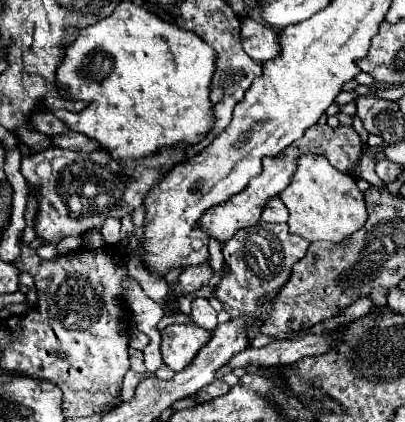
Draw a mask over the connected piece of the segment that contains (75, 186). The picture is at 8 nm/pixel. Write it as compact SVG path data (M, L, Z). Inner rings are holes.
M48 147L24 157L20 171L28 185L36 191L36 199L40 203L34 225L36 235L46 243L58 243L66 235L82 235L88 229L102 227L106 217L122 219L126 213L132 213L138 203L144 201L146 193L158 183L158 173L164 171L164 163L166 159L162 153L152 159L114 161L102 149L82 153L58 147ZM42 163L48 163L52 169L48 177L40 177L36 171Z

